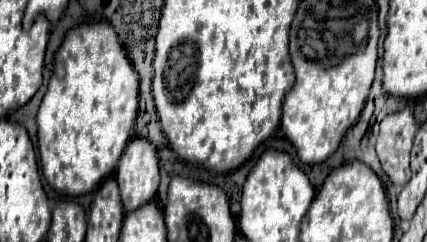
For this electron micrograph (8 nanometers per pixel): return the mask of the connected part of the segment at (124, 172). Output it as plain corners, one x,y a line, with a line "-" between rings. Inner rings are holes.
143,137
131,139
117,163
115,179
127,213
151,201
159,187
159,159
155,143

